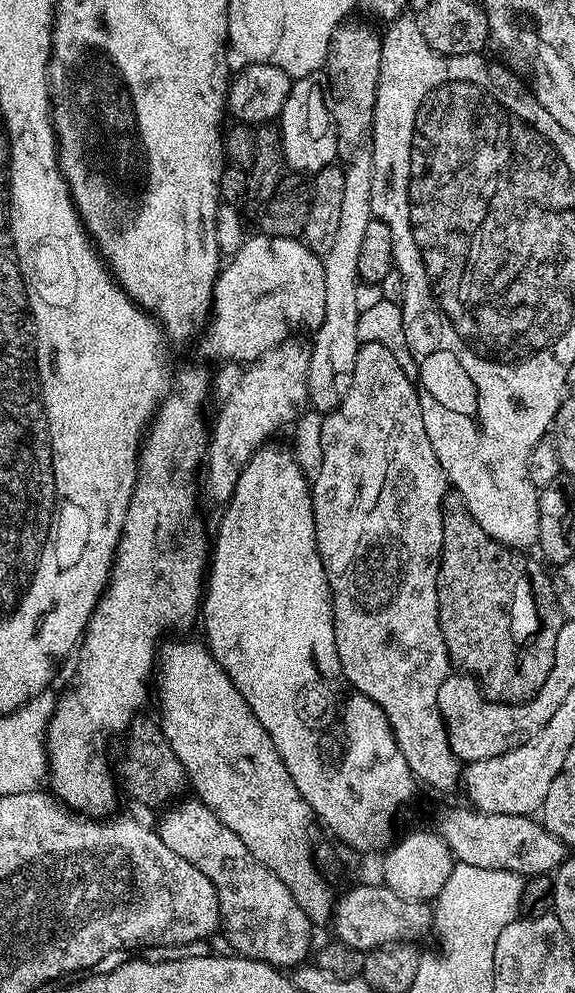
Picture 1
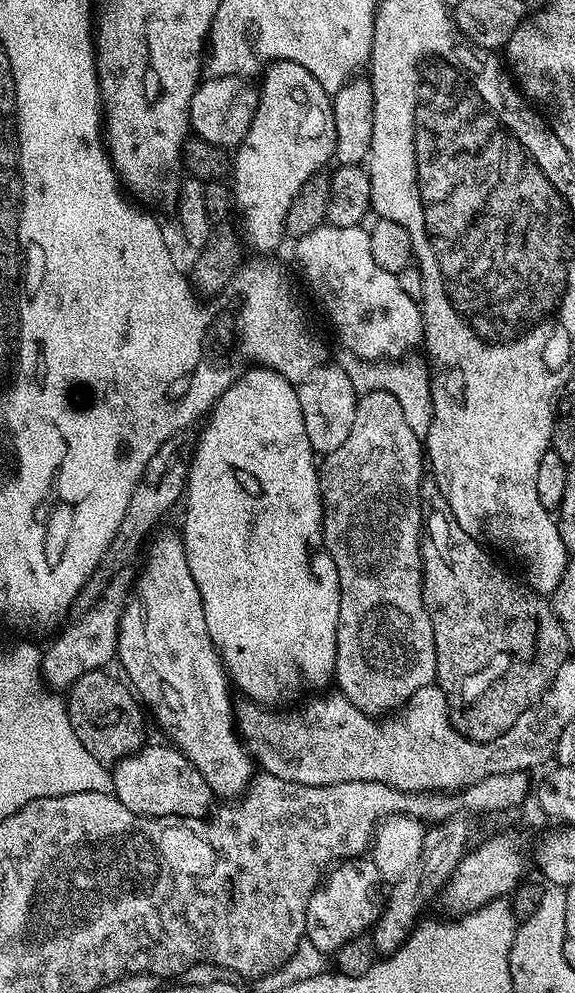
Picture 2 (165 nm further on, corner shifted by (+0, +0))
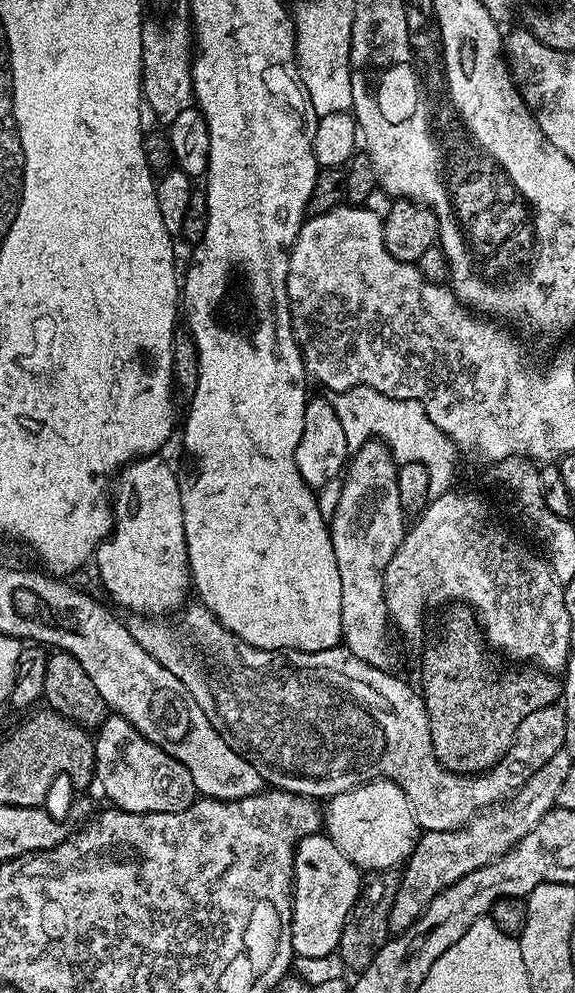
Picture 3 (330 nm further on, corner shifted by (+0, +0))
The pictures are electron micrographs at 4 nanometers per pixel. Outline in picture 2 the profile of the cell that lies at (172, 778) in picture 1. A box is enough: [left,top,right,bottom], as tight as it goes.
[66,670,145,766]

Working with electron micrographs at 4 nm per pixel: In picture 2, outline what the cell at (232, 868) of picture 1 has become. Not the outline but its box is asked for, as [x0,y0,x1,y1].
[112,744,214,817]

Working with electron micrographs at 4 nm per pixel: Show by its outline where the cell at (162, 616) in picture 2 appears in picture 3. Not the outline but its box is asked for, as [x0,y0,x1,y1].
[94,456,190,618]

